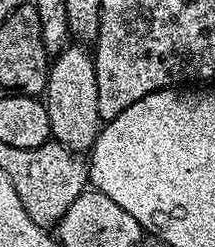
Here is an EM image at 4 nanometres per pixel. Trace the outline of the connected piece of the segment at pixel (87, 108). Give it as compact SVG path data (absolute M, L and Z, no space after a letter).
M67 46L59 56L53 57L46 74L44 103L51 123L50 134L57 143L79 154L89 153L103 125L96 94L94 57L82 46Z

